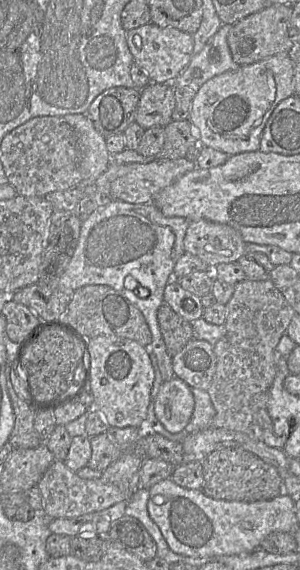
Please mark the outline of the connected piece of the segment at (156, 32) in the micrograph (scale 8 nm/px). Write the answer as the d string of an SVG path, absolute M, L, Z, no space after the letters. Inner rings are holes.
M151 22L126 32L133 61L157 84L170 84L189 65L193 57L193 35L173 27L160 27Z

